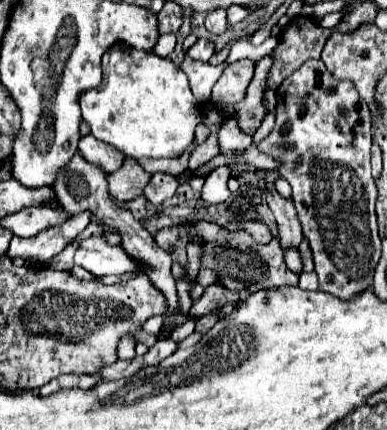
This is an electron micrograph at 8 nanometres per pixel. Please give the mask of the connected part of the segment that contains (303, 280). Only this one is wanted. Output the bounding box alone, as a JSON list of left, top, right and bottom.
[298,272,318,290]

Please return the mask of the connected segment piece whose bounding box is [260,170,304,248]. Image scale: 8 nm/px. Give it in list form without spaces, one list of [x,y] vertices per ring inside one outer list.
[[[274,170],[272,172],[260,172],[260,174],[268,182],[268,206],[274,212],[274,218],[278,222],[282,248],[298,246],[304,236],[302,236],[302,230],[300,230],[300,222],[298,222],[298,214],[294,210],[292,198],[284,198],[276,192],[276,188],[274,188]]]

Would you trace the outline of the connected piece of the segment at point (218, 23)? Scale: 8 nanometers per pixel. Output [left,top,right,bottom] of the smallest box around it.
[204,8,228,34]

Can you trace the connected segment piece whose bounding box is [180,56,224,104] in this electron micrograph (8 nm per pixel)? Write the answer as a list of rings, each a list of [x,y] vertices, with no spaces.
[[[186,56],[186,60],[180,66],[186,76],[190,78],[190,88],[194,92],[194,98],[204,104],[210,100],[210,90],[214,88],[214,82],[220,78],[224,66],[212,66],[208,62],[198,62]]]

